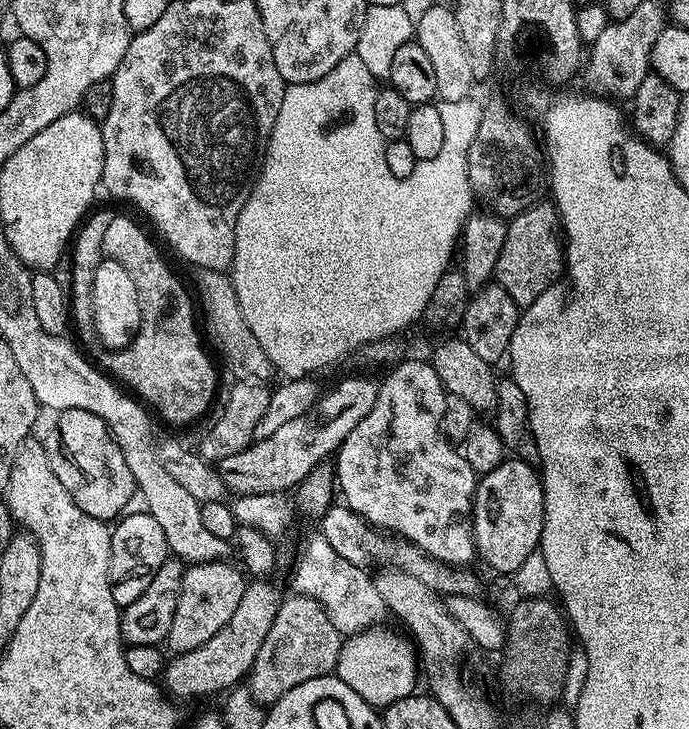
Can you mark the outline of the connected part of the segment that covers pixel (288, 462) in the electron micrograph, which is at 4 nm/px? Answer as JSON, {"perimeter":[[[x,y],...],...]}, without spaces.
{"perimeter":[[[344,376],[332,389],[325,391],[316,399],[316,403],[307,412],[290,422],[285,422],[270,438],[256,440],[251,446],[243,448],[238,454],[230,454],[218,461],[218,471],[222,482],[228,487],[229,493],[249,496],[255,492],[287,493],[295,489],[318,465],[325,463],[350,438],[350,430],[370,414],[374,402],[378,398],[379,383],[368,376]]]}

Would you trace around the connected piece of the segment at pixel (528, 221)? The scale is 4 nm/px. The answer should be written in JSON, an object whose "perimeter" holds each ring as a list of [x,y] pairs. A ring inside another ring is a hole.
{"perimeter":[[[537,202],[531,204],[524,212],[519,212],[518,215],[511,217],[507,221],[508,229],[506,230],[506,242],[502,242],[502,254],[498,254],[498,266],[496,267],[495,283],[502,286],[502,290],[506,290],[506,294],[510,294],[510,298],[514,298],[516,305],[522,310],[531,306],[542,294],[546,294],[546,290],[556,280],[559,280],[566,268],[566,257],[562,247],[562,229],[560,227],[560,214],[556,211],[556,205],[551,202]]]}

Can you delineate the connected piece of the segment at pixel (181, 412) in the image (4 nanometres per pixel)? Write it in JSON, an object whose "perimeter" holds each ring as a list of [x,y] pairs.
{"perimeter":[[[93,211],[91,215],[87,217],[81,223],[78,231],[75,233],[74,239],[70,244],[70,256],[72,252],[72,288],[70,284],[70,300],[92,300],[92,295],[94,294],[94,270],[98,270],[98,266],[100,265],[102,259],[102,253],[100,251],[104,251],[103,255],[107,257],[109,260],[113,260],[114,262],[120,263],[130,274],[130,278],[134,281],[134,287],[138,289],[138,310],[142,310],[142,318],[140,319],[140,329],[138,330],[138,334],[132,340],[132,345],[129,348],[117,348],[112,350],[112,360],[104,360],[101,362],[99,367],[103,369],[104,372],[108,374],[108,376],[115,378],[125,389],[131,390],[157,417],[161,416],[162,419],[165,420],[168,424],[188,424],[191,420],[196,420],[200,415],[203,414],[204,411],[207,410],[208,407],[212,404],[212,399],[216,396],[216,368],[212,365],[213,357],[210,355],[209,349],[205,347],[202,343],[202,332],[198,327],[198,320],[192,317],[192,308],[194,312],[194,300],[190,295],[188,297],[188,292],[184,289],[184,284],[179,280],[178,277],[172,273],[172,268],[170,265],[164,261],[164,256],[162,253],[156,249],[156,244],[151,240],[150,237],[147,236],[146,233],[143,232],[142,229],[139,228],[138,225],[135,224],[134,221],[131,220],[128,216],[116,216],[112,220],[112,216],[108,212],[96,212]]]}

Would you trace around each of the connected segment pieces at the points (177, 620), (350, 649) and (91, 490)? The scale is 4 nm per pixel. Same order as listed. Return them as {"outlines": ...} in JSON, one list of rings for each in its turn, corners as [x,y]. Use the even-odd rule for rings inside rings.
{"outlines":[[[[227,559],[206,561],[185,567],[182,578],[182,594],[178,594],[178,606],[174,606],[174,622],[170,622],[170,634],[166,641],[173,653],[179,654],[198,650],[202,642],[210,642],[230,617],[238,610],[242,594],[246,587],[246,576],[235,564],[228,564]]],[[[377,626],[347,637],[341,646],[334,671],[339,680],[346,682],[346,686],[358,694],[358,698],[377,710],[383,710],[389,704],[398,702],[398,698],[406,698],[417,691],[418,652],[413,641],[407,635],[399,636],[396,632],[384,630]]],[[[66,409],[55,418],[56,429],[49,434],[48,440],[43,441],[43,445],[58,482],[66,486],[70,498],[74,498],[77,506],[90,514],[90,518],[115,521],[131,502],[132,495],[135,497],[138,492],[134,474],[126,466],[118,442],[112,437],[106,422],[88,410]]]]}

